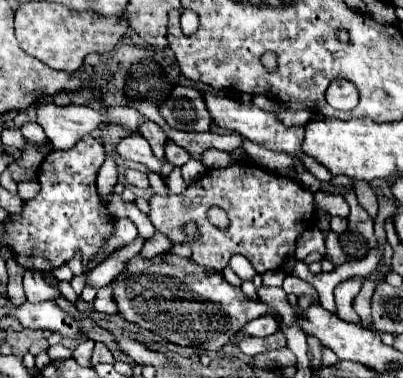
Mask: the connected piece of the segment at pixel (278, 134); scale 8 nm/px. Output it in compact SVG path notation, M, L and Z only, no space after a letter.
M210 92L204 94L204 100L206 100L206 106L208 106L210 114L212 114L212 120L218 126L234 130L234 132L242 134L244 138L248 138L248 140L252 140L252 142L256 142L260 146L266 146L266 148L270 148L274 152L286 152L286 154L294 156L296 160L300 160L302 140L304 140L304 128L306 126L286 126L278 116L274 116L272 112L260 110L252 102L238 102L234 98L216 96L216 94L210 94Z

